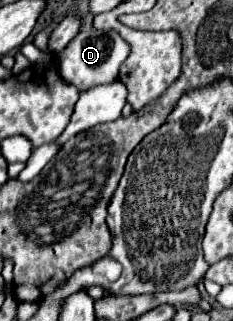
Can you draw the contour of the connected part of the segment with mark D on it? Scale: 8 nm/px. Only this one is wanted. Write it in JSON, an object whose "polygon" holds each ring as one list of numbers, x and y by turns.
{"polygon":[[80,30,78,36,74,36,68,46,56,56,56,64,60,76,82,92,96,84,114,82,118,78,118,68,126,60,128,52,130,46,114,30]]}

